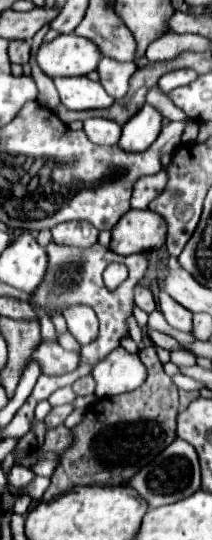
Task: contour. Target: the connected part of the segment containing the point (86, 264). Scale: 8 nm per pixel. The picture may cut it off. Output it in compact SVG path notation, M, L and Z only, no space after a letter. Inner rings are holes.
M48 244L46 248L48 252L48 272L52 272L52 302L50 298L44 298L44 294L48 294L48 290L40 288L38 296L32 296L40 306L46 308L46 312L50 310L60 310L62 304L88 304L90 308L94 308L98 320L100 320L100 336L104 340L104 354L112 352L114 348L118 348L120 338L128 332L126 328L126 318L132 314L132 290L138 284L138 280L144 276L146 272L146 258L142 254L134 254L134 256L118 256L112 250L102 248L100 244L94 244L92 248L68 248L68 246L58 246L58 244ZM112 262L120 262L126 264L128 268L128 278L114 290L108 292L108 288L104 286L102 280L102 272L106 270L108 264Z

